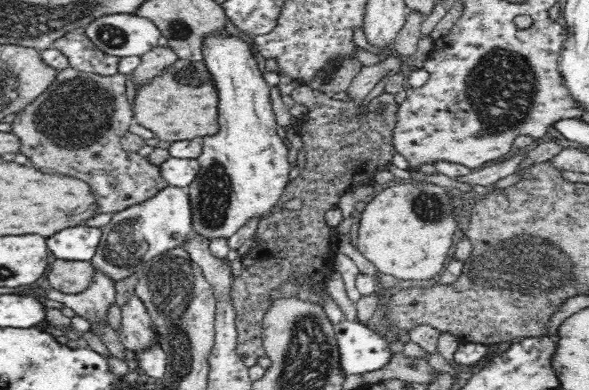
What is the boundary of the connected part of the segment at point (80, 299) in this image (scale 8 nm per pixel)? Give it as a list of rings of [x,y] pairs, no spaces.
[[[95,266],[90,284],[81,293],[67,295],[55,289],[48,293],[45,290],[41,292],[49,299],[71,307],[75,313],[86,317],[92,323],[99,319],[106,321],[106,309],[110,303],[116,301],[115,283],[107,272],[101,272],[101,268]]]

